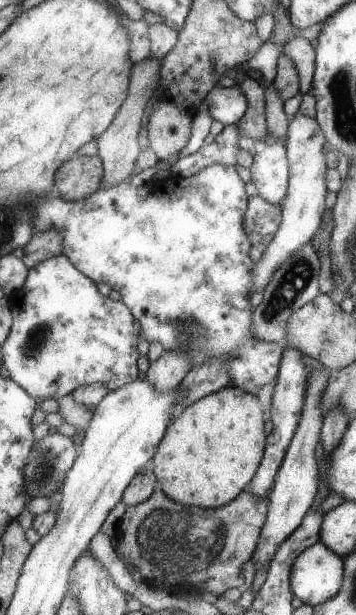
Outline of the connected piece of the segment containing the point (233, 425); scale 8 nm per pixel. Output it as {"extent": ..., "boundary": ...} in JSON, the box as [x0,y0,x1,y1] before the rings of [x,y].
{"extent":[150,385,266,509],"boundary":[[[227,385],[185,408],[181,416],[166,428],[166,434],[151,460],[150,466],[156,474],[158,487],[171,500],[204,509],[218,509],[237,499],[245,485],[257,474],[263,458],[263,448],[266,448],[263,430],[265,412],[259,399],[243,389]]]}

